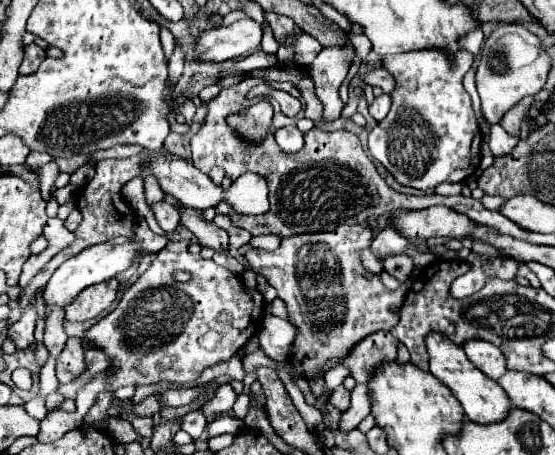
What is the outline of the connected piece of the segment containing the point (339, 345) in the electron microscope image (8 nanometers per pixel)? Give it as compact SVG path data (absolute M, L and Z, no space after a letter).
M341 225L331 233L303 233L281 237L277 251L249 249L245 259L263 275L269 285L287 303L291 323L299 329L295 337L295 353L291 357L295 375L309 379L315 397L323 393L323 379L311 381L311 377L323 369L327 361L343 357L357 341L375 333L389 331L399 321L399 309L403 305L407 287L387 291L379 277L365 271L359 253L371 245L371 229L365 225Z

